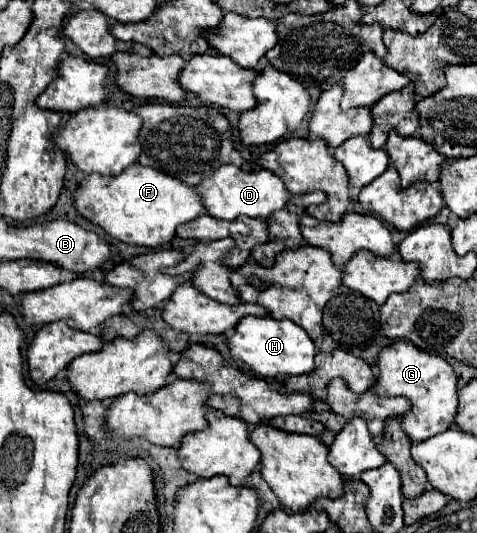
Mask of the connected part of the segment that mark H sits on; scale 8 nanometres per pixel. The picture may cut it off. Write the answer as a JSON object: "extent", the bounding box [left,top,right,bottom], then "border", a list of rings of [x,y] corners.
{"extent":[225,316,317,378],"border":[[[243,316],[233,330],[225,332],[225,336],[233,362],[241,362],[241,366],[255,376],[285,378],[307,374],[313,370],[313,358],[317,354],[317,348],[309,340],[307,332],[291,320],[275,320],[271,316]]]}

